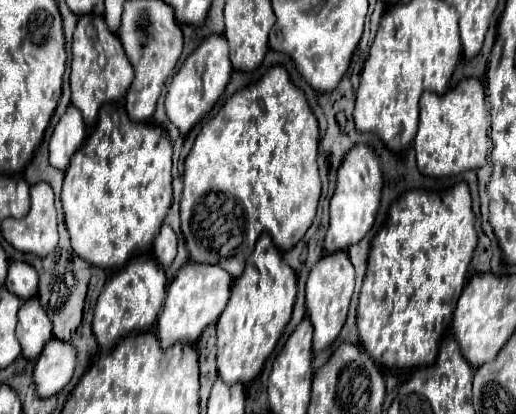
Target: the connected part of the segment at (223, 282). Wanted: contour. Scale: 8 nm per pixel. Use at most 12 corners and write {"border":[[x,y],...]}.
{"border":[[187,262],[169,284],[157,338],[195,344],[233,278]]}

